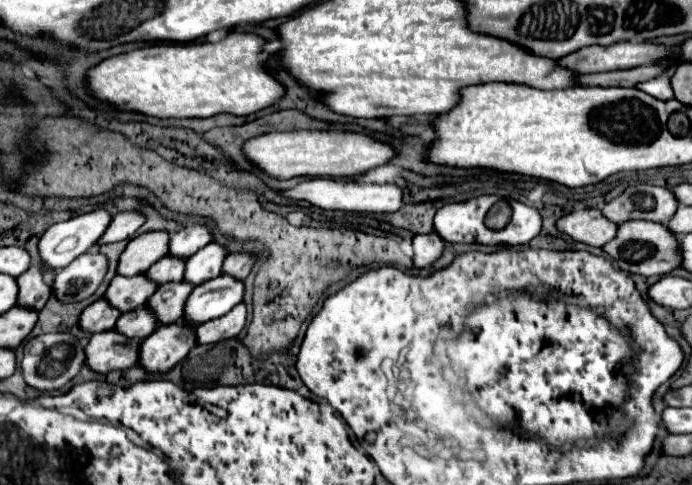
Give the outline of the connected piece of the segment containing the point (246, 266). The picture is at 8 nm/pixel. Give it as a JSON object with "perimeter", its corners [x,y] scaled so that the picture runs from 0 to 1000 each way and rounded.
{"perimeter":[[[331,524],[322,540],[319,565],[331,565],[340,577],[351,577],[363,561],[366,540],[368,540],[368,532],[363,524],[337,524],[337,528]]]}

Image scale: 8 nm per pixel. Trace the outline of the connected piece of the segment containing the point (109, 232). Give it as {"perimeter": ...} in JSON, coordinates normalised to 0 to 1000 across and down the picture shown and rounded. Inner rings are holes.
{"perimeter":[[[175,437],[158,458],[155,474],[140,495],[140,507],[181,495],[181,491],[192,487],[204,462],[207,462],[207,445],[201,437]]]}

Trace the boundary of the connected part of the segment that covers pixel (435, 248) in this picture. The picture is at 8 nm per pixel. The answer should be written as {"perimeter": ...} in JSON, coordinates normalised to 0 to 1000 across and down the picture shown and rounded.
{"perimeter":[[[623,478],[623,482],[603,482],[597,491],[597,515],[600,515],[600,532],[597,544],[600,553],[620,553],[626,548],[637,528],[640,528],[640,495]]]}

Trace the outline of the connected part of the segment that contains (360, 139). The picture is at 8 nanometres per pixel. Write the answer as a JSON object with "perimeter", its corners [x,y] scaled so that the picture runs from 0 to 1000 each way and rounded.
{"perimeter":[[[432,268],[432,272],[389,272],[368,280],[351,297],[354,326],[374,346],[380,359],[397,371],[421,371],[429,363],[447,367],[507,367],[533,346],[551,342],[571,322],[568,305],[542,293],[527,276],[510,272],[461,272],[461,268]]]}

